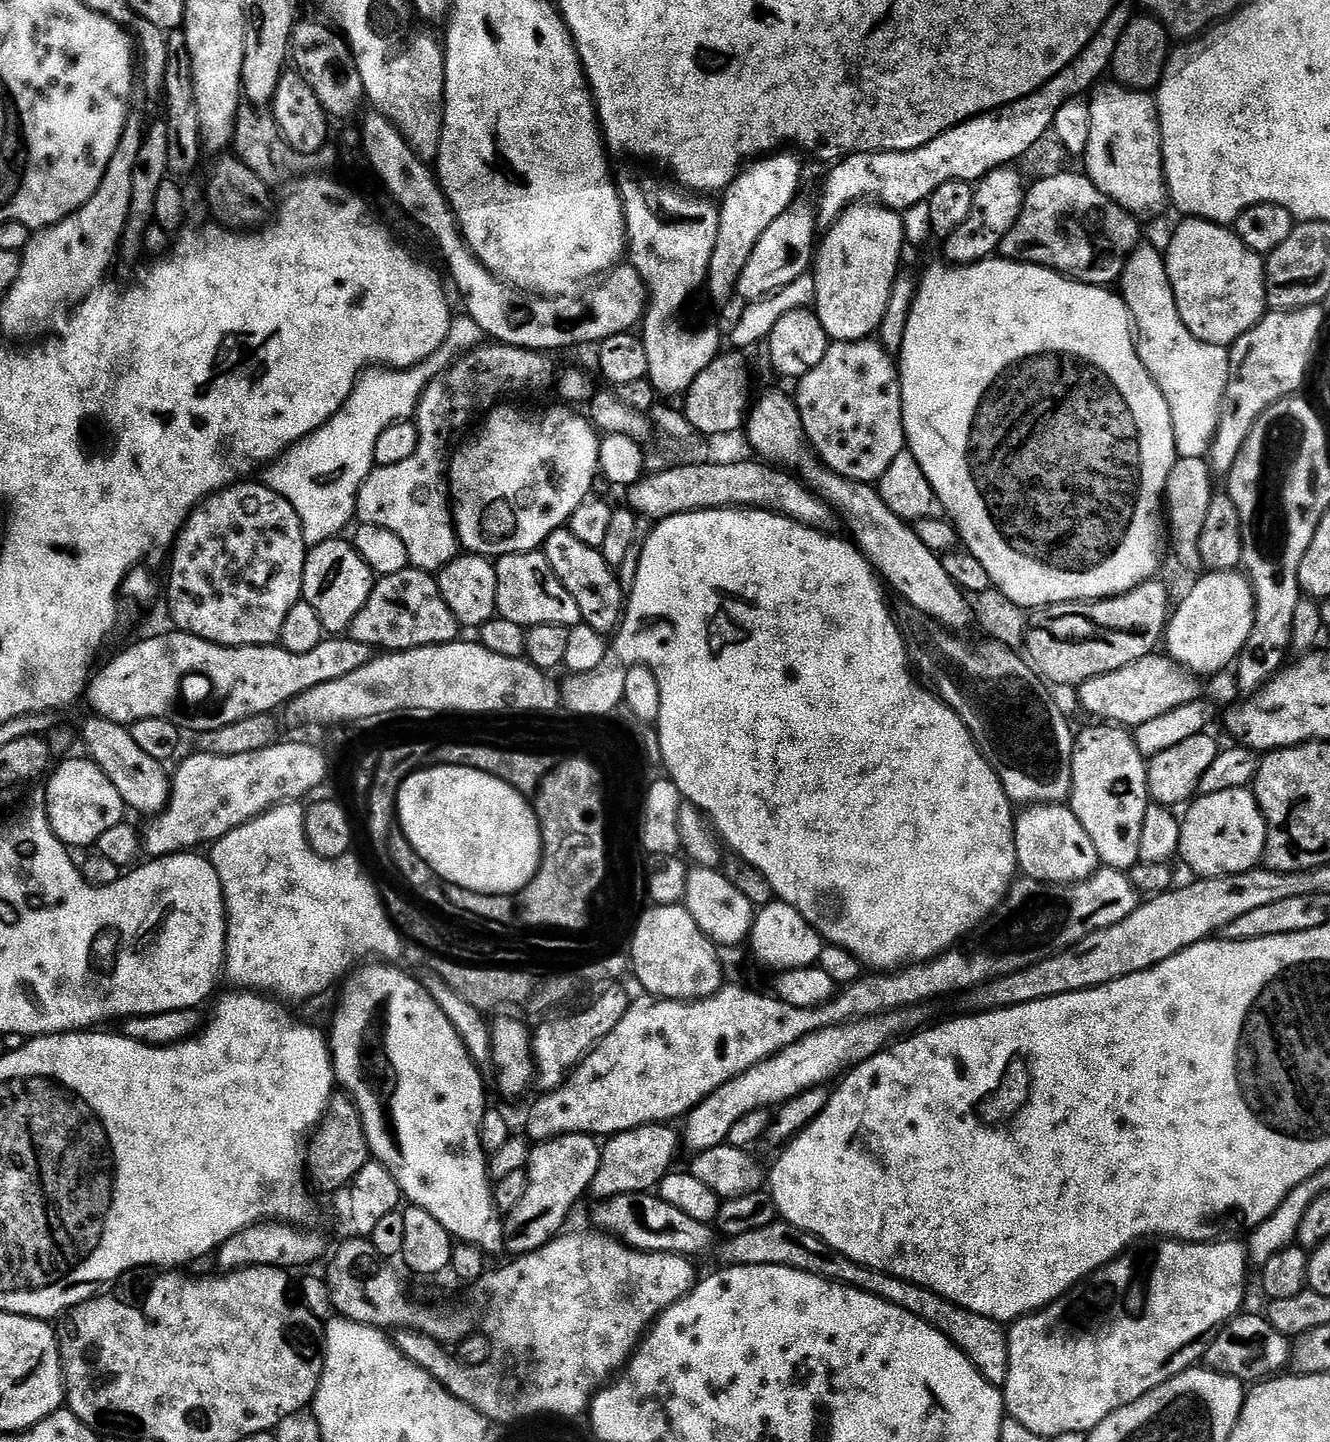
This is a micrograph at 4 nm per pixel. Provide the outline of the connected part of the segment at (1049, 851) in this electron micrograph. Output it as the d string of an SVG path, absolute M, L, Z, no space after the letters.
M1040 803L1025 807L1015 817L1015 852L1017 867L1027 878L1040 883L1055 879L1061 884L1076 884L1086 881L1099 871L1100 863L1094 842L1082 827L1071 807L1064 804Z

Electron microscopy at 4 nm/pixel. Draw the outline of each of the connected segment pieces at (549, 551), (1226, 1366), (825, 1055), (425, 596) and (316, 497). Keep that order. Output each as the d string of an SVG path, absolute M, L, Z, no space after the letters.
M567 527L554 530L554 534L546 538L542 551L554 574L558 574L562 586L566 586L570 594L574 594L581 621L601 634L610 634L619 629L620 622L624 619L626 588L625 585L624 588L620 585L620 580L616 577L617 569L606 562L603 551L594 546L586 546L586 542L576 538Z
M1241 1314L1232 1317L1219 1332L1216 1333L1212 1344L1206 1348L1206 1364L1214 1372L1233 1376L1241 1382L1263 1382L1281 1373L1287 1363L1291 1363L1294 1354L1294 1344L1289 1337L1278 1334L1270 1326L1263 1315L1247 1316Z
M927 1002L909 1007L907 1010L867 1015L849 1020L847 1023L835 1024L832 1028L818 1029L801 1040L795 1040L775 1056L763 1060L758 1066L726 1082L721 1088L714 1090L714 1094L710 1094L697 1108L693 1108L683 1121L683 1147L688 1147L689 1153L692 1154L716 1148L727 1141L734 1122L738 1122L754 1109L768 1110L773 1106L788 1103L795 1096L800 1096L811 1088L831 1085L831 1080L835 1081L849 1066L861 1064L877 1052L885 1051L893 1041L909 1031L908 1027L912 1027L912 1030L923 1029L931 1021L928 1019L932 1016L932 1008L933 1005Z
M423 567L404 569L402 572L381 576L373 583L372 593L362 606L358 618L354 618L350 629L351 639L362 642L366 646L377 650L391 650L393 652L406 652L410 648L425 648L431 644L450 644L461 635L462 626L454 618L450 606L440 593L440 585L437 577L431 571L423 572Z
M466 314L457 315L453 319L444 344L428 360L416 364L415 367L405 367L403 370L387 370L388 372L372 370L361 375L356 381L356 389L350 394L347 402L340 407L338 414L331 416L326 424L322 425L318 431L311 432L305 440L293 444L287 452L283 453L282 458L277 459L267 469L267 472L269 471L266 477L268 487L282 494L282 498L286 498L290 506L294 506L302 522L305 545L315 546L345 535L344 527L350 522L353 523L356 514L356 496L360 492L362 482L376 464L376 447L382 434L386 434L390 426L411 421L416 415L416 407L420 405L420 396L423 395L424 388L461 354L480 347L485 336L478 322L474 322Z

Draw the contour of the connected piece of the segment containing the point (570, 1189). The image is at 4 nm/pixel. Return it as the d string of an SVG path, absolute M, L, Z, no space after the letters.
M566 1132L550 1140L541 1140L529 1151L523 1192L507 1213L508 1220L506 1216L502 1224L505 1234L503 1247L512 1251L513 1257L538 1250L563 1229L560 1227L564 1219L592 1185L594 1174L600 1168L601 1151L597 1137L583 1132Z

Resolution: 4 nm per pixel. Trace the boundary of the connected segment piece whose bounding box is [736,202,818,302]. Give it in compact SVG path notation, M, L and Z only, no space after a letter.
M793 203L788 211L774 218L774 222L766 226L766 234L758 238L758 246L754 246L754 254L750 254L750 262L746 262L746 270L742 270L742 278L738 280L736 296L739 299L751 302L766 298L790 286L794 278L805 275L813 267L814 245L818 240L818 216L813 205L811 208L808 204L800 203Z

